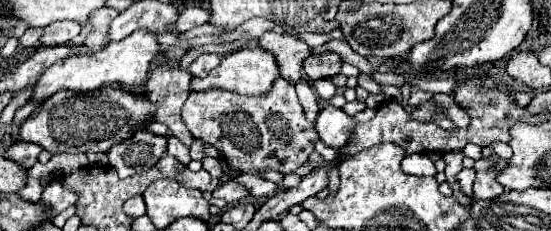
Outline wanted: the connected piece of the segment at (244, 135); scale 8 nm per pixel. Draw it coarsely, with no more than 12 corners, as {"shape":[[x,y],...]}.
{"shape":[[295,86],[191,92],[181,118],[241,174],[293,174],[319,134]]}

